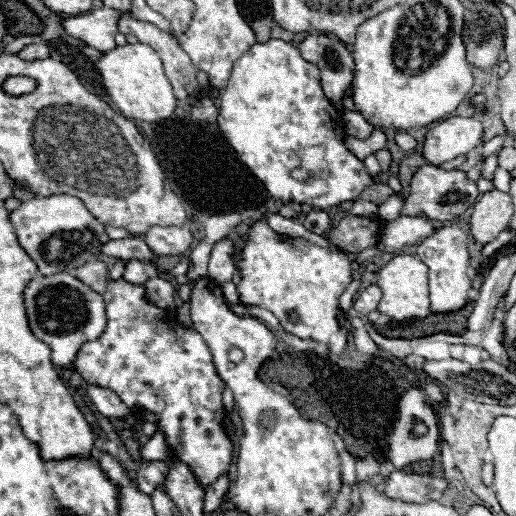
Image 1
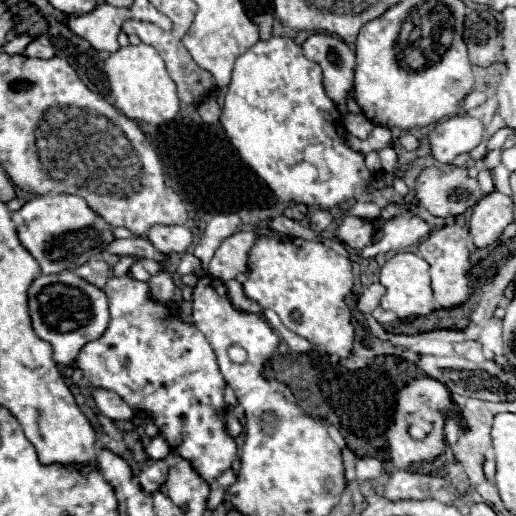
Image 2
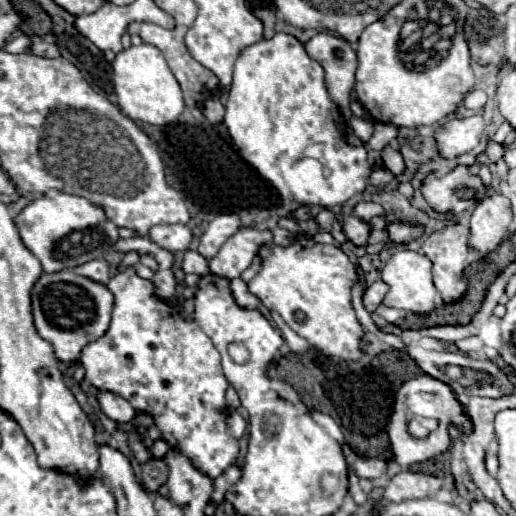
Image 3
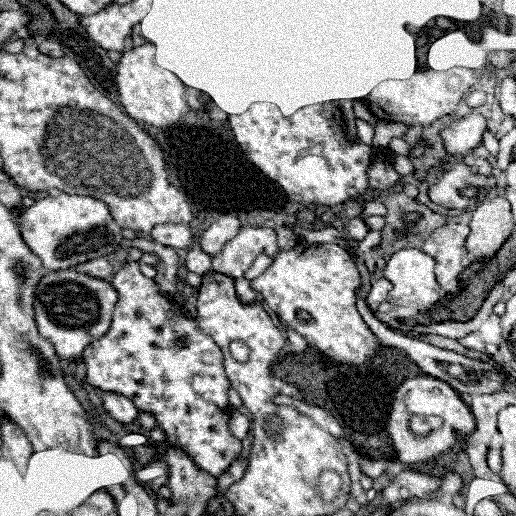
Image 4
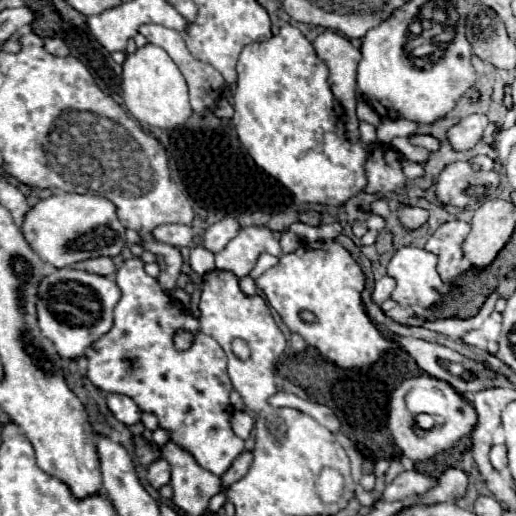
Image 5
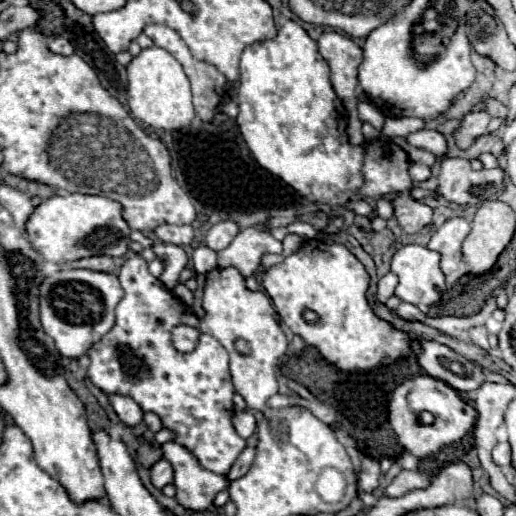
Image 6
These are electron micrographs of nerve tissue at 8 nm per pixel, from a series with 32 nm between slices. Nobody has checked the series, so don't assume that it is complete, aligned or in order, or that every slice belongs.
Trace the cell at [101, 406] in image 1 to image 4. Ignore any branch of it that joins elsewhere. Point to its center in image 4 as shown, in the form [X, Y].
[120, 408]

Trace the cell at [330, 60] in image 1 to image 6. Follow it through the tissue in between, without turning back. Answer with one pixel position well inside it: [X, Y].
[343, 57]

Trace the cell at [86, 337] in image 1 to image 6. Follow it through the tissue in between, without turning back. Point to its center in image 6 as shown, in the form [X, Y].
[77, 307]

